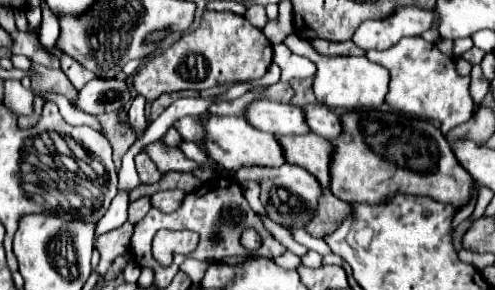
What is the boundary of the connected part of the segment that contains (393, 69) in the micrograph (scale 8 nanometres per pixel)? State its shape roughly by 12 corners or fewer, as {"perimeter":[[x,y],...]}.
{"perimeter":[[422,37],[366,57],[390,71],[392,111],[472,119],[470,79]]}

